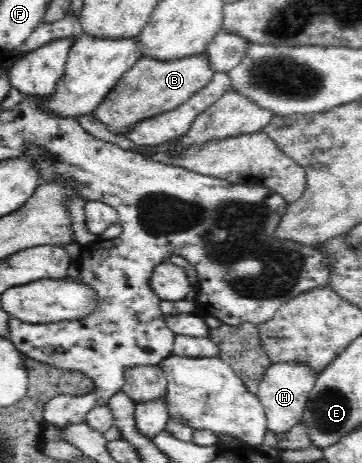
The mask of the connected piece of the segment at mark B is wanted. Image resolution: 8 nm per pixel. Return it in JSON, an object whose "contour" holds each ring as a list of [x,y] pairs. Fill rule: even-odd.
{"contour":[[[205,52],[172,60],[143,56],[117,81],[117,85],[107,94],[93,115],[114,133],[127,137],[138,121],[174,111],[183,105],[197,91],[201,91],[213,75],[213,68],[209,66]]]}

